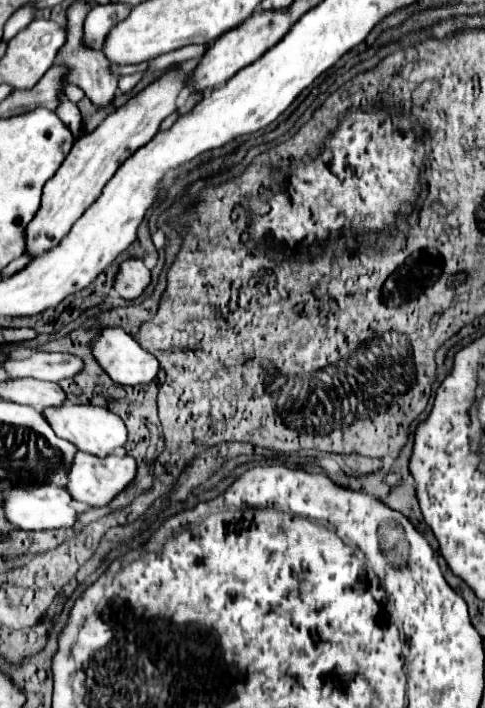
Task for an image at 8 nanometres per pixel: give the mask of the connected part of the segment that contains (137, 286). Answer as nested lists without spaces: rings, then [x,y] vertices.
[[[127,260],[121,264],[119,276],[115,280],[115,292],[125,300],[135,300],[143,296],[149,284],[151,270],[143,264],[143,260]]]

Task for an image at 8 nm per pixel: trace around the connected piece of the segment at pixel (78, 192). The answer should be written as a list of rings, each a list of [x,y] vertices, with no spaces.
[[[181,68],[167,72],[157,82],[133,96],[125,106],[111,112],[93,132],[75,140],[67,160],[43,188],[41,208],[25,230],[25,254],[37,258],[61,244],[61,240],[71,232],[73,224],[101,196],[105,184],[113,178],[123,160],[147,144],[159,132],[159,124],[171,112],[175,112],[175,98],[187,86],[183,80],[187,80],[187,74]]]

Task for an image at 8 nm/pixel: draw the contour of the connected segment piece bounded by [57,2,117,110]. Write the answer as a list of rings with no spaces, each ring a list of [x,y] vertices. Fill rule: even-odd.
[[[77,2],[73,4],[69,10],[67,10],[67,18],[69,18],[69,26],[67,26],[67,44],[63,48],[63,52],[59,52],[57,60],[67,64],[67,68],[75,68],[75,72],[71,72],[71,84],[77,84],[79,88],[83,88],[83,92],[87,94],[87,98],[93,102],[93,106],[97,110],[103,110],[107,106],[113,104],[113,98],[115,98],[115,92],[117,92],[117,80],[109,76],[107,72],[107,64],[109,60],[105,58],[103,52],[99,50],[93,50],[93,48],[83,48],[81,46],[81,34],[83,34],[83,20],[87,16],[87,12],[91,10],[93,6],[89,4],[83,4],[83,2]]]

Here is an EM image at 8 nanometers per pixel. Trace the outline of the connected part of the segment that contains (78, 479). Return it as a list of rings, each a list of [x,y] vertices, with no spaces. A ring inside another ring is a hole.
[[[77,452],[75,464],[71,466],[71,480],[67,484],[67,490],[71,496],[75,496],[77,502],[83,502],[91,508],[107,506],[117,494],[121,494],[137,476],[137,462],[133,456],[109,456],[109,460],[99,460],[97,456]]]

